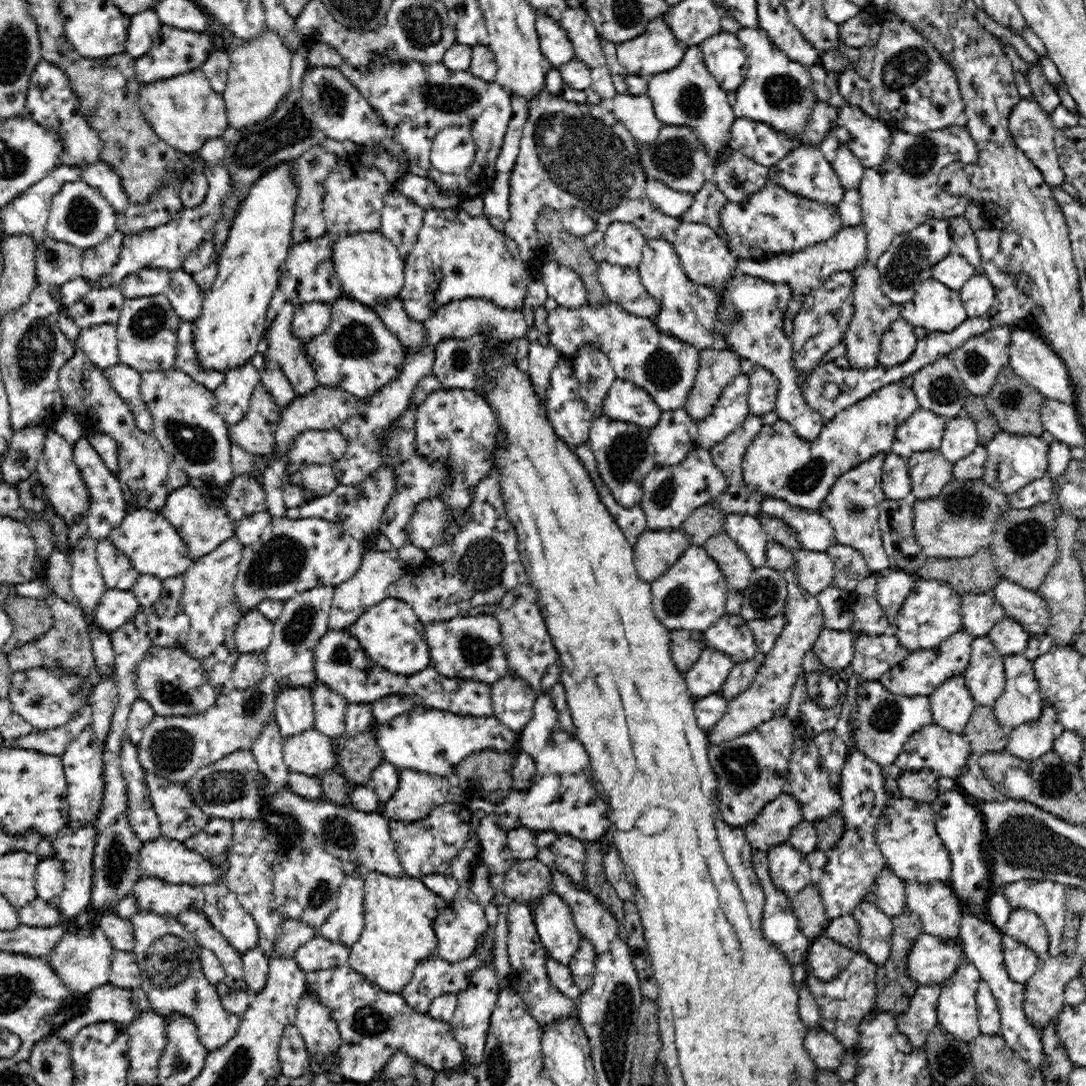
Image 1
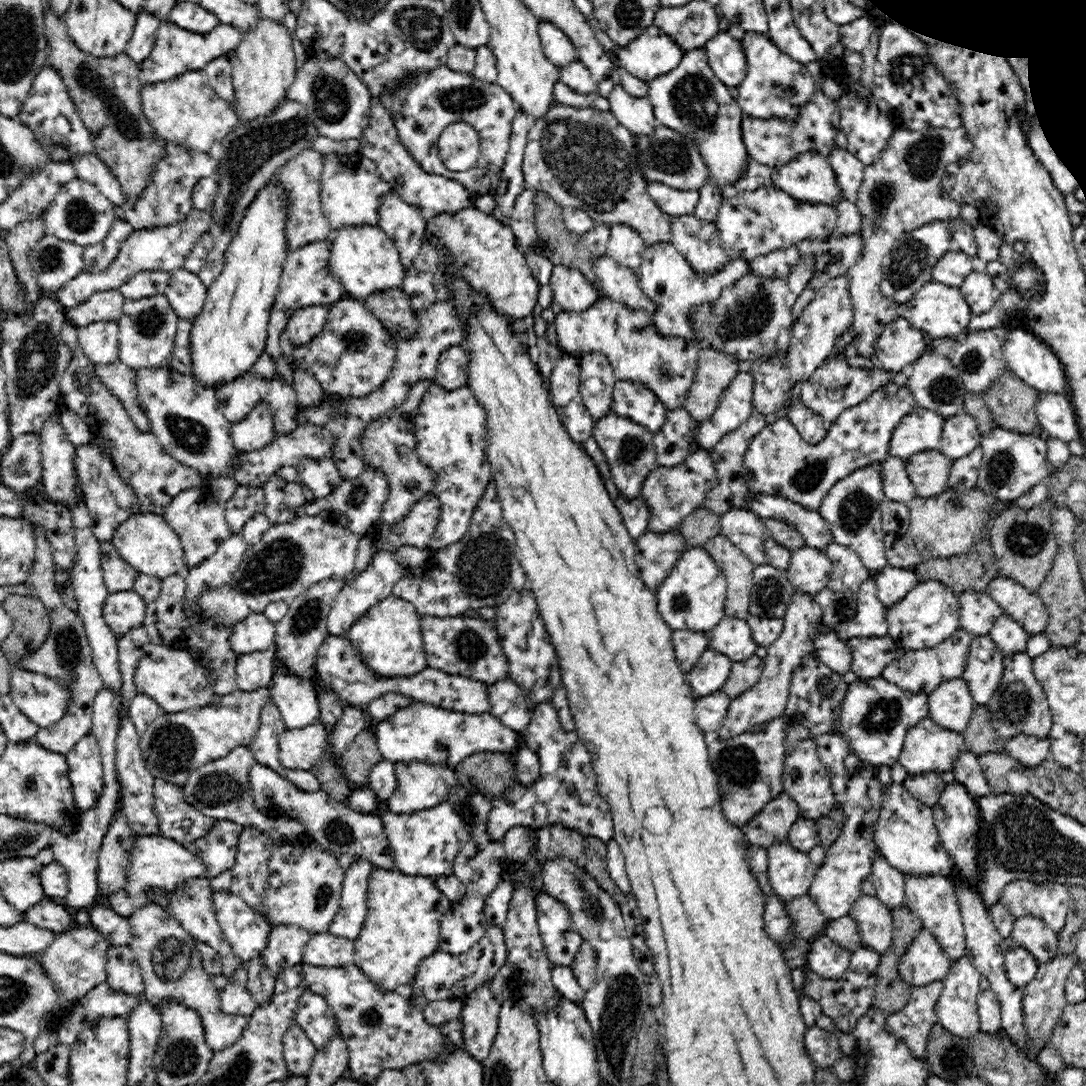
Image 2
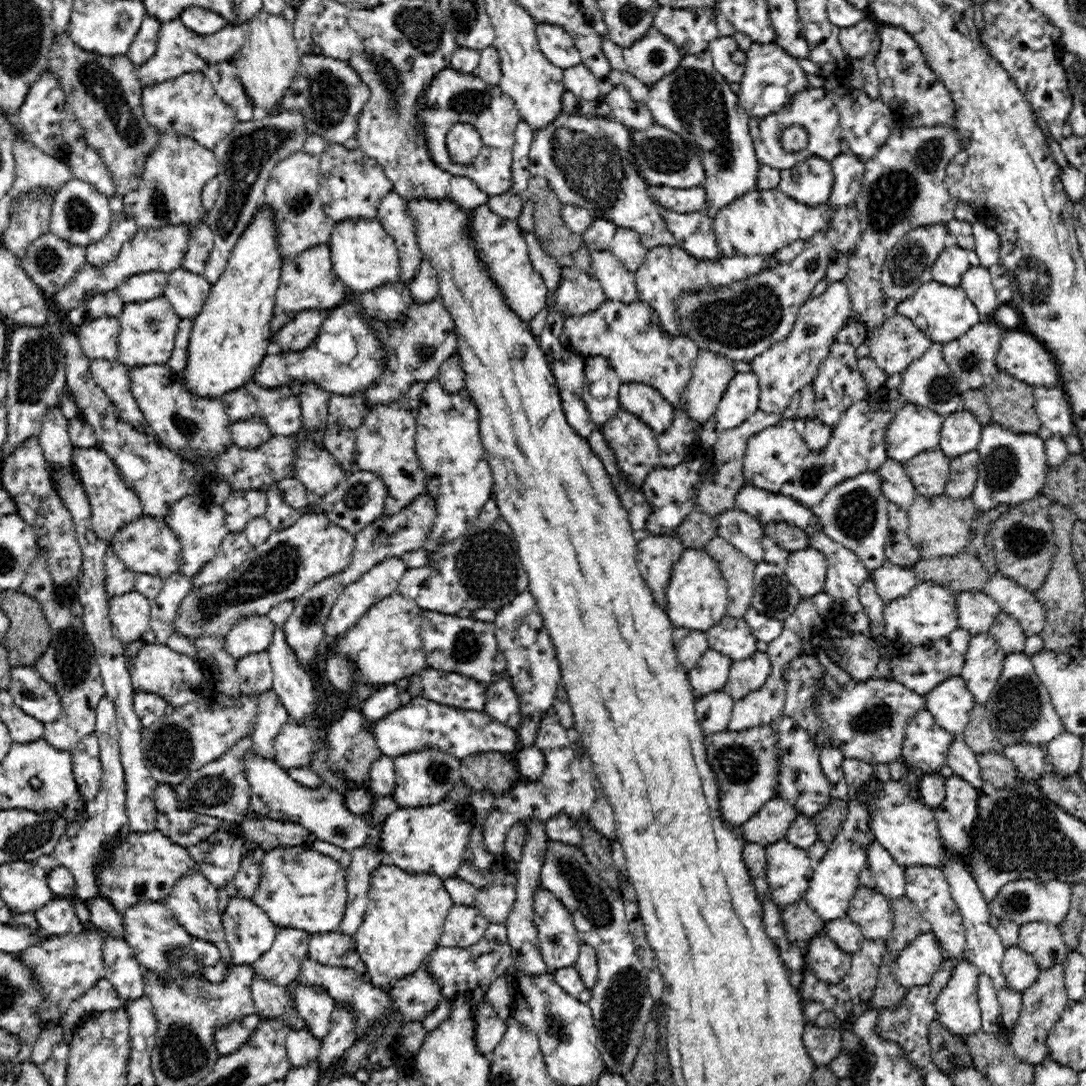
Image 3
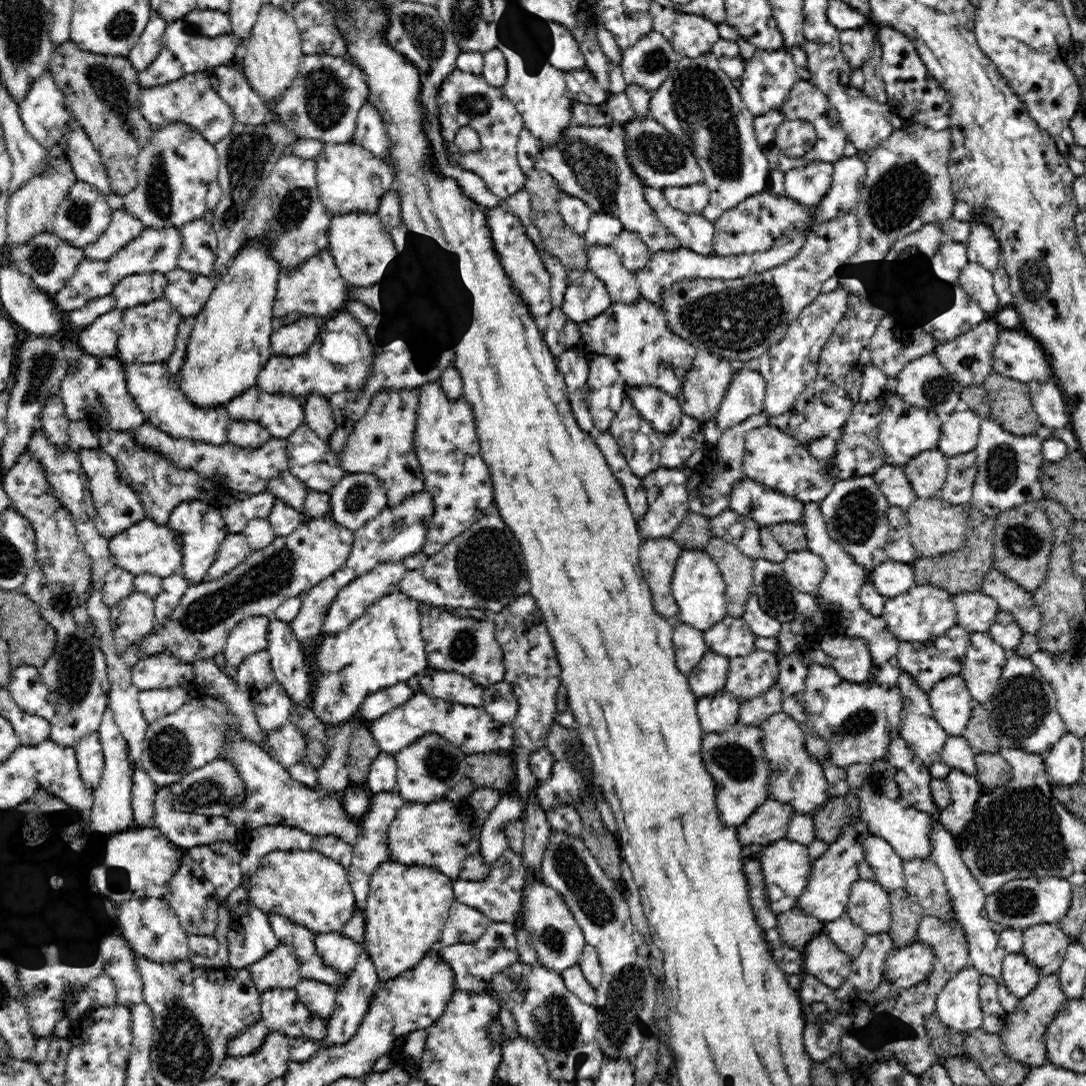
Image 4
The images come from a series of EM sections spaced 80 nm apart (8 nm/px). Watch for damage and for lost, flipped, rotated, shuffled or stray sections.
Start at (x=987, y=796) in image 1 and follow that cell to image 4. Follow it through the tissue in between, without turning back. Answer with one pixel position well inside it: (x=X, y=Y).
(x=958, y=754)

